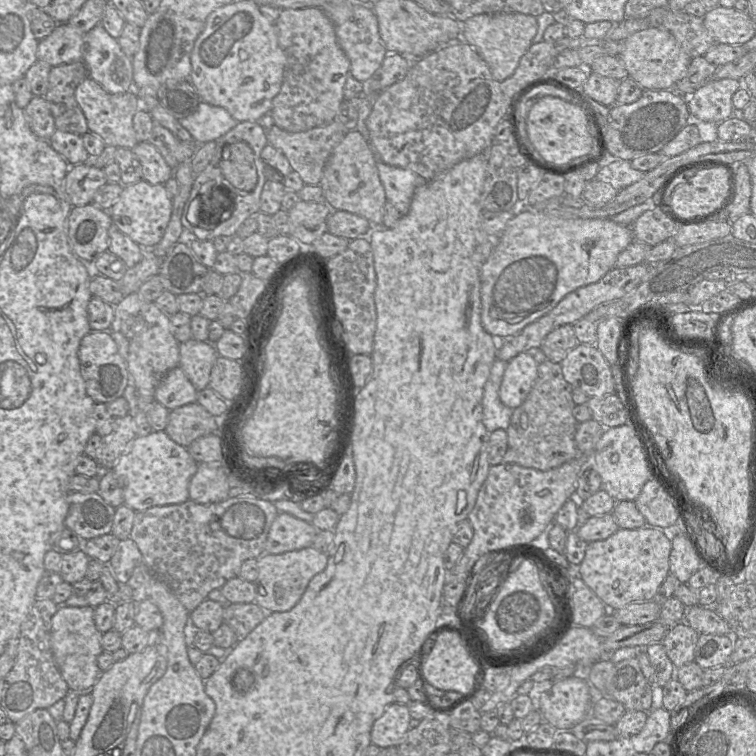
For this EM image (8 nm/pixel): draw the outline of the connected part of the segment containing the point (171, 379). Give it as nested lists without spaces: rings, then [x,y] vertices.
[[[180,367],[170,370],[156,386],[154,397],[169,411],[197,401],[198,391]]]

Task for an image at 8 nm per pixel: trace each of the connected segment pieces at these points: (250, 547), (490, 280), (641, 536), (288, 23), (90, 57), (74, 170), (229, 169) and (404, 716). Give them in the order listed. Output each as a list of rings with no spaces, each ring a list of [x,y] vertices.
[[[237,496],[211,504],[199,504],[189,499],[181,504],[135,512],[130,538],[140,550],[144,565],[191,613],[212,590],[221,590],[228,580],[240,577],[244,561],[258,559],[265,553],[268,533],[278,513],[273,502],[258,496]]]
[[[518,208],[510,211],[514,217],[480,270],[481,322],[492,337],[515,336],[549,313],[568,294],[598,282],[615,267],[619,254],[635,240],[631,226],[620,225],[611,218],[560,218]]]
[[[659,528],[618,529],[605,540],[589,542],[579,572],[609,611],[652,600],[669,574],[672,541]]]
[[[319,7],[283,9],[275,22],[278,43],[286,56],[280,92],[272,101],[274,125],[291,133],[326,126],[344,100],[350,61],[337,42],[332,21]]]
[[[101,24],[84,35],[83,62],[88,76],[110,94],[133,88],[133,63]]]
[[[81,163],[71,165],[65,177],[65,190],[73,207],[92,203],[96,191],[107,183],[103,169]]]
[[[243,141],[226,145],[223,148],[221,171],[230,185],[242,192],[251,192],[258,183],[254,152]]]
[[[391,703],[371,730],[371,743],[380,748],[398,746],[407,731],[411,716],[406,704]]]

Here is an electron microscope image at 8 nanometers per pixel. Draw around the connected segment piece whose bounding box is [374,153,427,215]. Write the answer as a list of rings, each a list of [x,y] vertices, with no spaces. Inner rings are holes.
[[[374,153],[374,157],[386,201],[390,202],[401,215],[407,214],[415,190],[427,181],[411,170],[385,164],[377,153]]]

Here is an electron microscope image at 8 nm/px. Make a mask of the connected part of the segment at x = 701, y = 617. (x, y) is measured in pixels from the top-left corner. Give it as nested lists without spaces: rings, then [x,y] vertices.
[[[700,605],[685,606],[685,622],[699,634],[730,635],[731,629],[714,608],[705,608]]]

